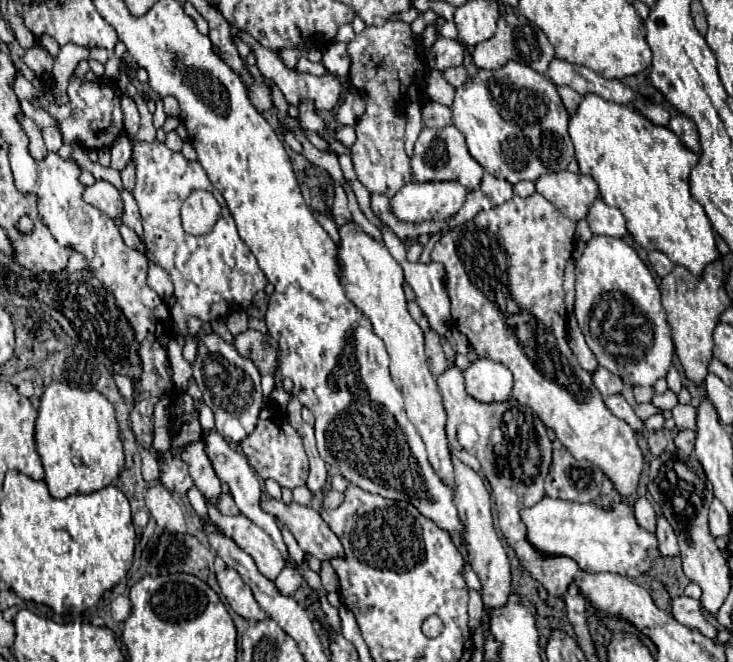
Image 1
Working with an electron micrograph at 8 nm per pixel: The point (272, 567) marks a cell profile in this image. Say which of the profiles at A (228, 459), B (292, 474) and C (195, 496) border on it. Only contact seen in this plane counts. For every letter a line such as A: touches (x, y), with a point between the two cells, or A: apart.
A: touches (266, 533)
B: apart
C: touches (206, 507)

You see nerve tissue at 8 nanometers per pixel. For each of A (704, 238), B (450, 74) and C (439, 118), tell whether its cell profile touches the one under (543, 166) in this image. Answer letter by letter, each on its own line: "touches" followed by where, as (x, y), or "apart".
A: touches (569, 136)
B: touches (464, 82)
C: touches (451, 114)

